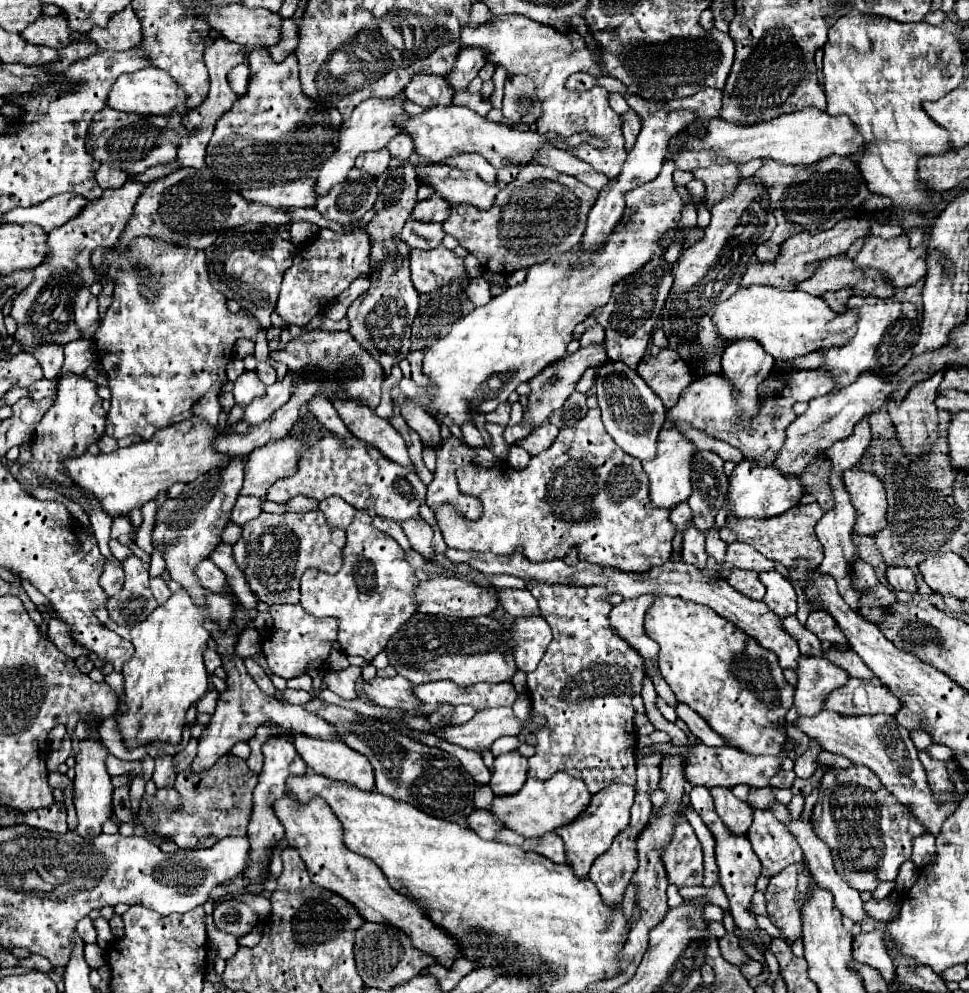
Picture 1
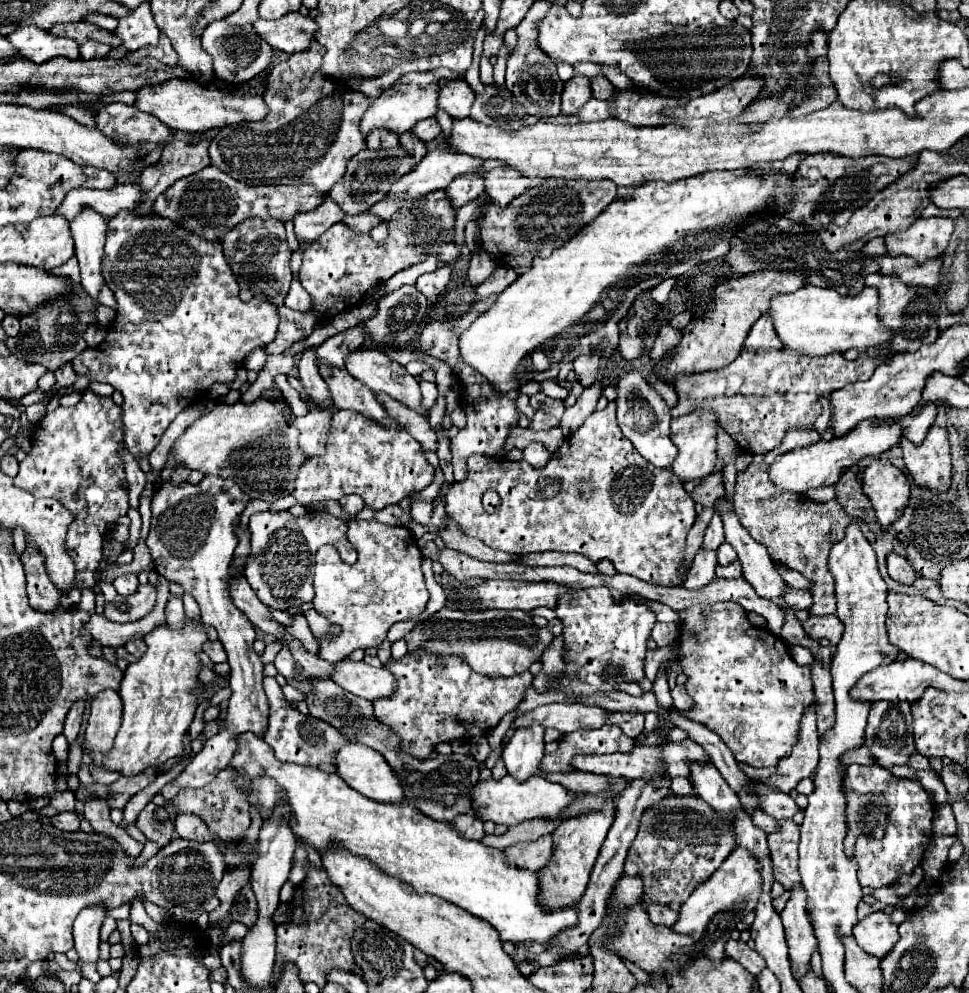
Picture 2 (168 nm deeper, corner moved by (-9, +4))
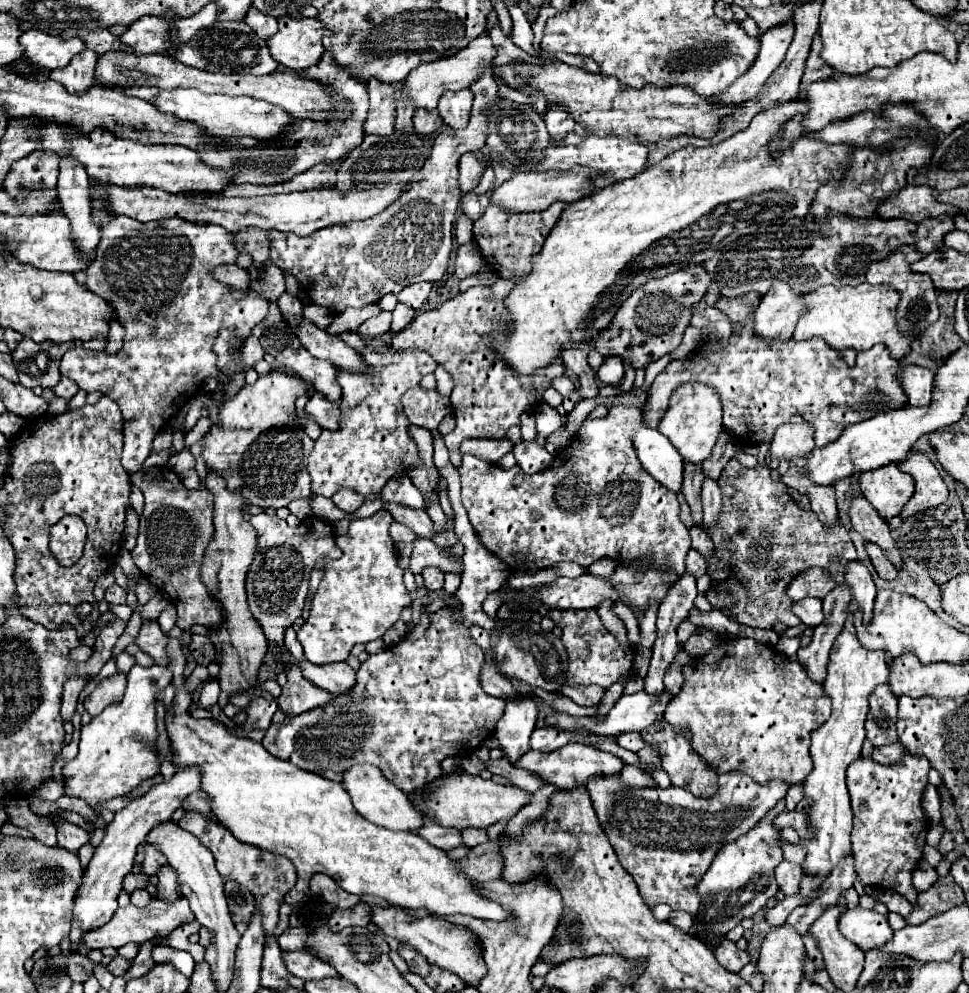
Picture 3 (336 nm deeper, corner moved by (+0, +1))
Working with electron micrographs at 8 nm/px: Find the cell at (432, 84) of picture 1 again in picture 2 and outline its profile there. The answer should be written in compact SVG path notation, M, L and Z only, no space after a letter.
M464 78L442 80L438 94L438 108L446 110L452 118L470 116L470 106L474 102L474 92Z

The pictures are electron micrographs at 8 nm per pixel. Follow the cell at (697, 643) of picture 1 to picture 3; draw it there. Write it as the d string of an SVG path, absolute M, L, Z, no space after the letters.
M735 639L735 641L721 643L721 645L717 645L715 649L711 649L705 657L701 657L701 659L697 661L697 669L695 669L693 677L689 677L689 679L685 681L681 693L673 697L673 701L667 705L667 711L665 711L665 721L667 721L667 723L691 729L691 733L693 733L693 749L695 749L707 763L711 763L717 773L741 771L741 773L747 773L749 777L753 777L753 779L759 781L759 783L771 781L773 777L781 777L783 781L789 781L789 787L791 787L791 785L797 785L797 783L803 785L803 783L805 783L805 777L811 773L811 757L809 757L811 733L813 733L813 729L819 729L827 719L829 719L829 697L825 697L823 685L817 683L817 681L813 681L813 679L809 679L807 671L805 671L799 663L789 661L787 657L779 655L777 651L773 651L773 649L767 647L767 645L757 643L755 639Z

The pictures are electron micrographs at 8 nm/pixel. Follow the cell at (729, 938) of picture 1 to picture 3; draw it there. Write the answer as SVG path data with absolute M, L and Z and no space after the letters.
M723 939L719 945L717 945L717 951L715 951L715 957L717 961L731 973L739 973L741 967L745 967L749 963L749 953L747 951L741 951L737 949L737 945L729 939Z

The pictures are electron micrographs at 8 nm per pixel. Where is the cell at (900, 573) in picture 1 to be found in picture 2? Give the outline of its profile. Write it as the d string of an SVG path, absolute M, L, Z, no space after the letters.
M898 554L888 556L888 574L892 580L896 580L900 584L914 584L914 580L916 580L916 572L910 566L910 562Z

